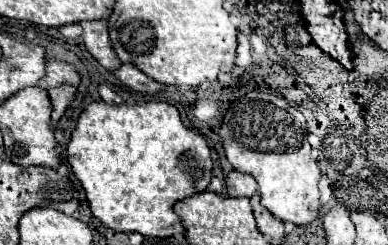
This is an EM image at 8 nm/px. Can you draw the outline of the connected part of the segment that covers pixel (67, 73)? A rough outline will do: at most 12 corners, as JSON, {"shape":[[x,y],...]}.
{"shape":[[49,60],[37,82],[49,90],[61,84],[79,84],[79,74],[67,64]]}

